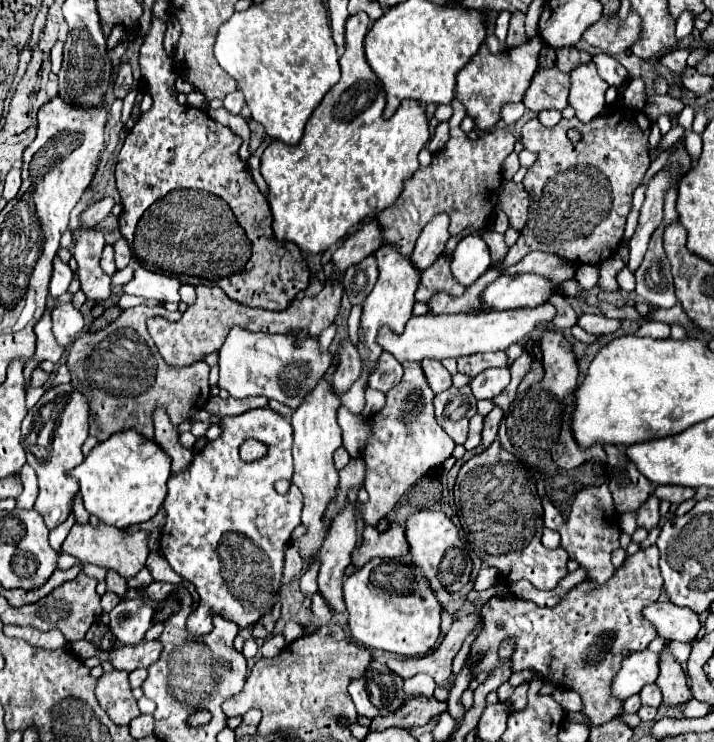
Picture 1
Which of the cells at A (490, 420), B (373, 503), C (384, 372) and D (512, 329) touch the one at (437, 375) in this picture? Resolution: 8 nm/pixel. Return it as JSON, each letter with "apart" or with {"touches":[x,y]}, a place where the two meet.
{"A":"apart","B":{"touches":[425,379]},"C":"apart","D":{"touches":[431,358]}}

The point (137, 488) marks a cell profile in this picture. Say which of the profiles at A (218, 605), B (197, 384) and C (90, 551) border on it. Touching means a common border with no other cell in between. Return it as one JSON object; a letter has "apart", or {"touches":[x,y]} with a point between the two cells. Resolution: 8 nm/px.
{"A":{"touches":[166,490]},"B":{"touches":[124,430]},"C":{"touches":[113,526]}}

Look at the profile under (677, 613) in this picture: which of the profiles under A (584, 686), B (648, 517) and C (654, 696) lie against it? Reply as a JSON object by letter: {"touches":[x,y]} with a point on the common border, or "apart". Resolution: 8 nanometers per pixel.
{"A":{"touches":[646,620]},"B":"apart","C":"apart"}

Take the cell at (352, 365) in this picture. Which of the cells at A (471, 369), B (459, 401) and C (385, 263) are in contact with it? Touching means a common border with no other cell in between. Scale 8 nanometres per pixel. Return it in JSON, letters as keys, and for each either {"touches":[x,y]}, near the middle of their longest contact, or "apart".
{"A":"apart","B":"apart","C":{"touches":[358,353]}}

